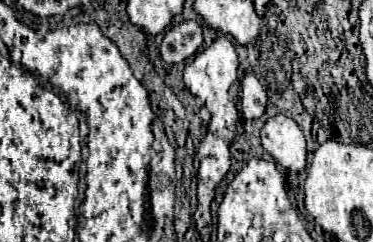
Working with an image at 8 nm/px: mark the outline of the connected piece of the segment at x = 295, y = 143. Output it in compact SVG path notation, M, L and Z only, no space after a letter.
M276 114L262 126L264 150L284 168L300 172L306 164L306 140L294 118Z

